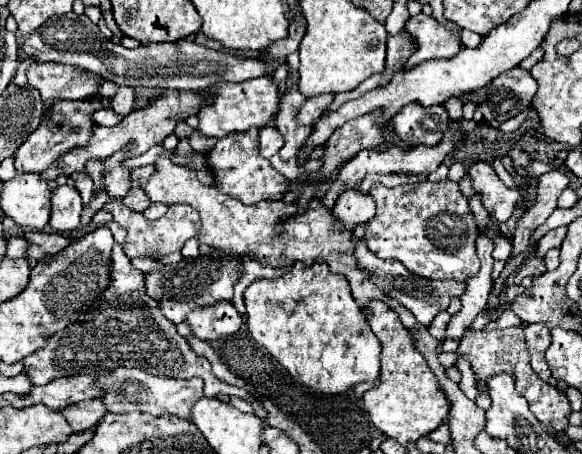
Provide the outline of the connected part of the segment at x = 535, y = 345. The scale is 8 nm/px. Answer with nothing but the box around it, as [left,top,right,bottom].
[525,323,551,379]

